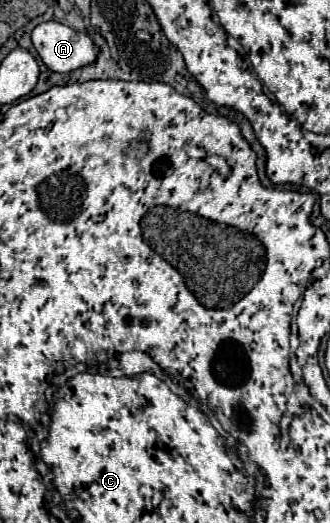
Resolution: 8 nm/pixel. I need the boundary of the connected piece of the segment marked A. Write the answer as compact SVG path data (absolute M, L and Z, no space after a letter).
M41 23L33 29L31 37L41 61L49 71L71 73L97 61L97 45L93 39L89 39L87 33L75 31L63 23Z

